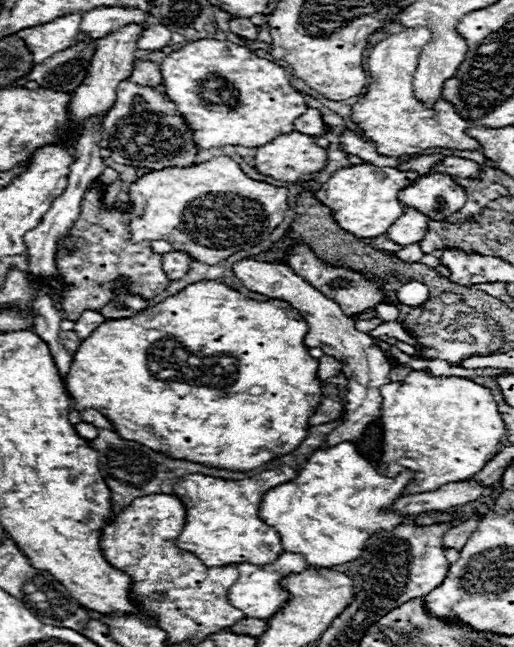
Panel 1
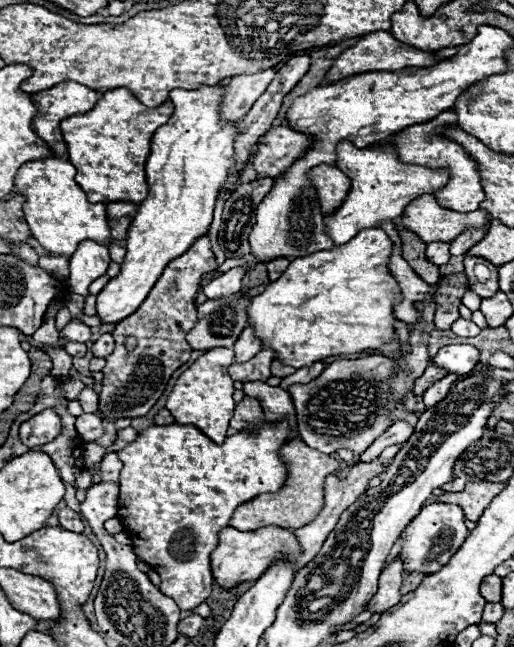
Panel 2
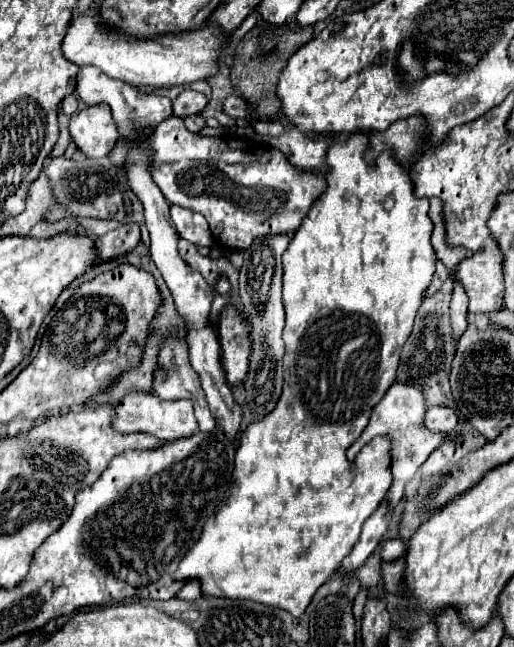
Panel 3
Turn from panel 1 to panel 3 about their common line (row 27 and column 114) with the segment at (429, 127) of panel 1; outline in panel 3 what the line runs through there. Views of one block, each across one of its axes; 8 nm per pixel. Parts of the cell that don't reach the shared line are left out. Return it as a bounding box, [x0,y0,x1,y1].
[114,392,198,442]

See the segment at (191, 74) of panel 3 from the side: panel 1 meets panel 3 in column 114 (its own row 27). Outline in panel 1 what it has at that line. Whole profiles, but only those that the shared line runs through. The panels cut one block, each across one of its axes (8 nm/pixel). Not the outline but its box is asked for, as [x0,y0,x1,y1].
[18,14,82,64]

